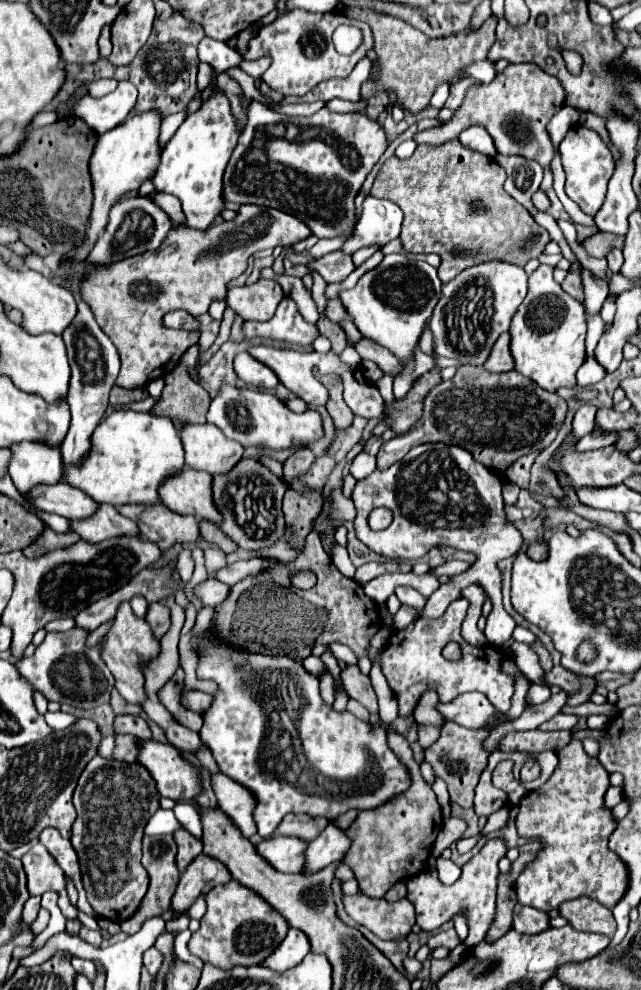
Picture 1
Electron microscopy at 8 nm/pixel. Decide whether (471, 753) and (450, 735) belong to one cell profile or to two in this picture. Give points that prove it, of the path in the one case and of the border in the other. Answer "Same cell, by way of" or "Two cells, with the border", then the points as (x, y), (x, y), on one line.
Same cell, by way of (457, 750)

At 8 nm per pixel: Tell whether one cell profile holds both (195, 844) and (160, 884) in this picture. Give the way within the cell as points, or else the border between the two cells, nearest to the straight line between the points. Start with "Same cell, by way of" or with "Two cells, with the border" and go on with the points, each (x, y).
Two cells, with the border (173, 835), (174, 841), (178, 846), (176, 863), (177, 868), (179, 868), (180, 871)

